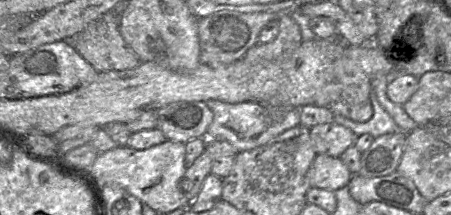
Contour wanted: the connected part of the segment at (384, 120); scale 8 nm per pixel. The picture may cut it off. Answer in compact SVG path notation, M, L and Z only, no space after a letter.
M371 92L370 99L373 107L373 116L370 120L356 122L341 115L333 114L334 122L351 129L357 136L368 133L376 138L399 130L393 118L379 103L373 92Z

